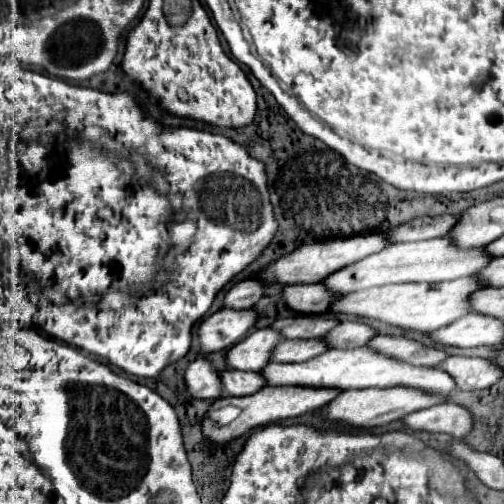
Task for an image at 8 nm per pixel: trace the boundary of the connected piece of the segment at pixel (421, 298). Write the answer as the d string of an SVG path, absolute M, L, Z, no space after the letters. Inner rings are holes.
M457 278L451 282L439 282L439 284L391 284L381 288L369 288L369 290L357 290L343 294L333 302L333 308L329 308L331 314L351 314L361 318L371 318L377 322L383 322L387 326L395 326L401 330L417 330L417 332L429 332L443 328L451 324L453 320L465 316L469 312L469 296L483 288L477 278Z

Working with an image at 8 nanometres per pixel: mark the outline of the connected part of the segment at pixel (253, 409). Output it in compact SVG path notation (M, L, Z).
M265 386L261 388L259 392L255 394L249 394L249 396L239 396L239 398L219 398L213 402L213 406L239 406L243 408L241 416L231 422L229 426L223 426L223 428L217 428L207 416L203 418L201 422L201 430L203 430L203 436L207 440L211 440L213 444L227 444L235 438L241 438L245 432L257 428L257 426L267 426L267 424L273 424L273 422L279 422L279 420L287 420L287 418L295 418L295 416L301 416L305 412L313 412L313 410L319 410L321 406L325 406L325 402L331 402L335 396L339 394L339 390L317 390L317 388L297 388L297 386L279 386L279 388L271 388L271 386Z

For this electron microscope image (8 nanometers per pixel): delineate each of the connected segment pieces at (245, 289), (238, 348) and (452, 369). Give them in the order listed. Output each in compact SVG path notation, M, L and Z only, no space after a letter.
M241 280L229 288L223 306L231 310L247 310L263 296L265 284L259 280Z
M263 328L241 342L237 342L233 348L227 352L227 364L233 370L249 370L249 372L261 372L271 356L271 350L275 344L281 340L279 332L273 328Z
M453 356L435 368L445 370L449 376L453 376L459 390L483 390L501 380L501 370L485 358Z

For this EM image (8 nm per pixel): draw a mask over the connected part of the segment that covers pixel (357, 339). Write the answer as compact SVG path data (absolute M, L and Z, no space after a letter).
M339 322L321 340L329 348L361 348L375 336L375 330L361 322Z

